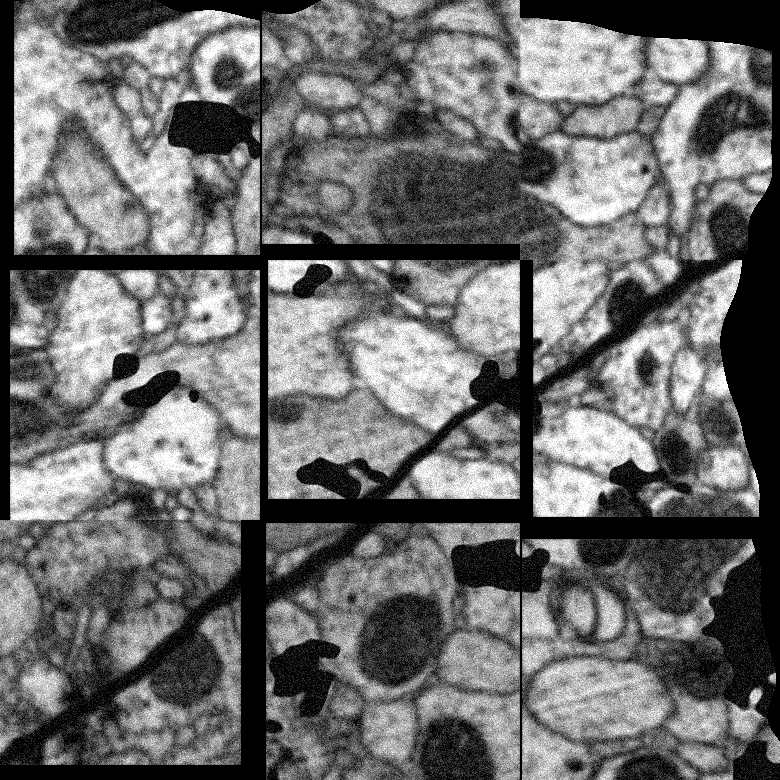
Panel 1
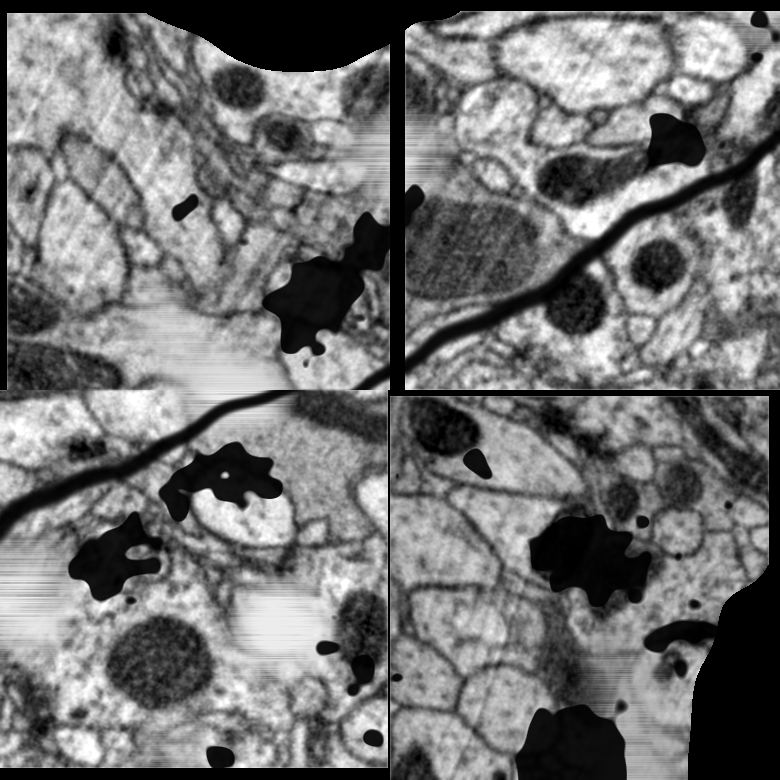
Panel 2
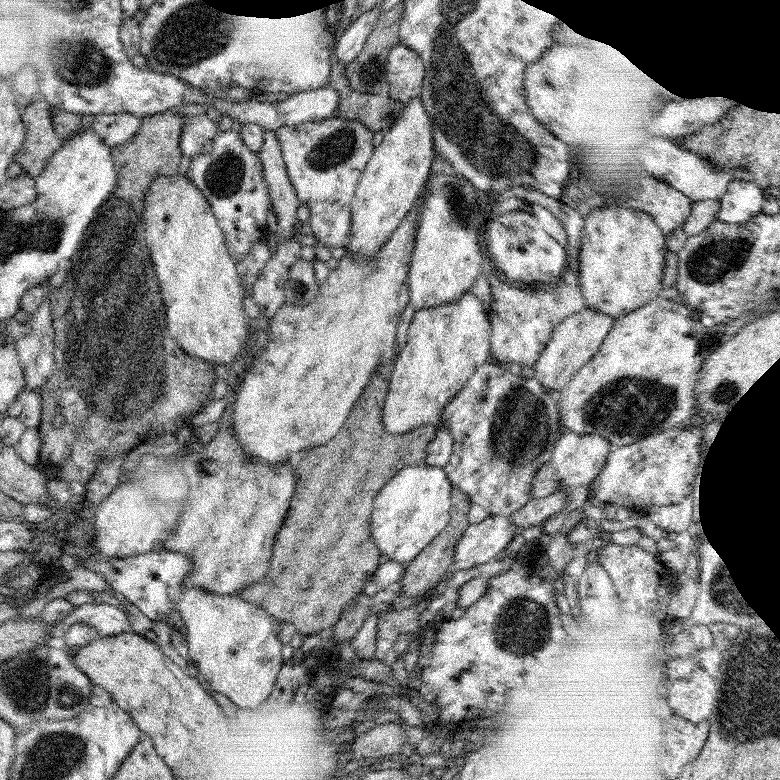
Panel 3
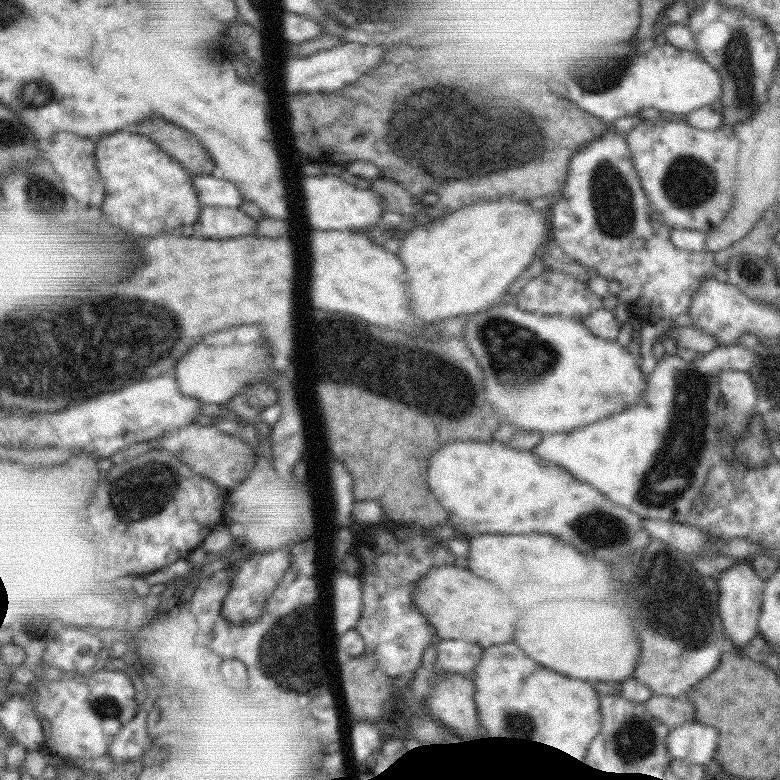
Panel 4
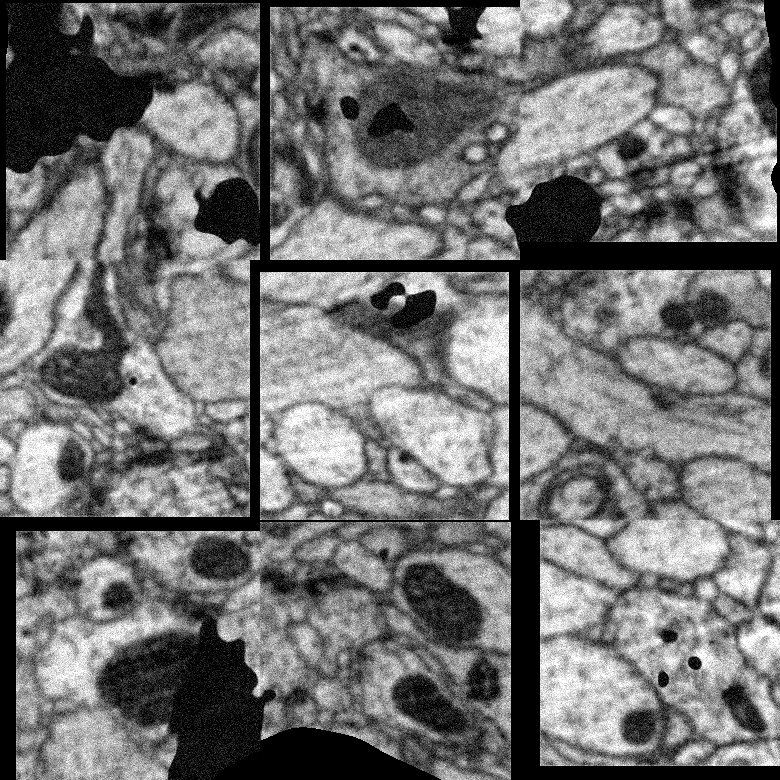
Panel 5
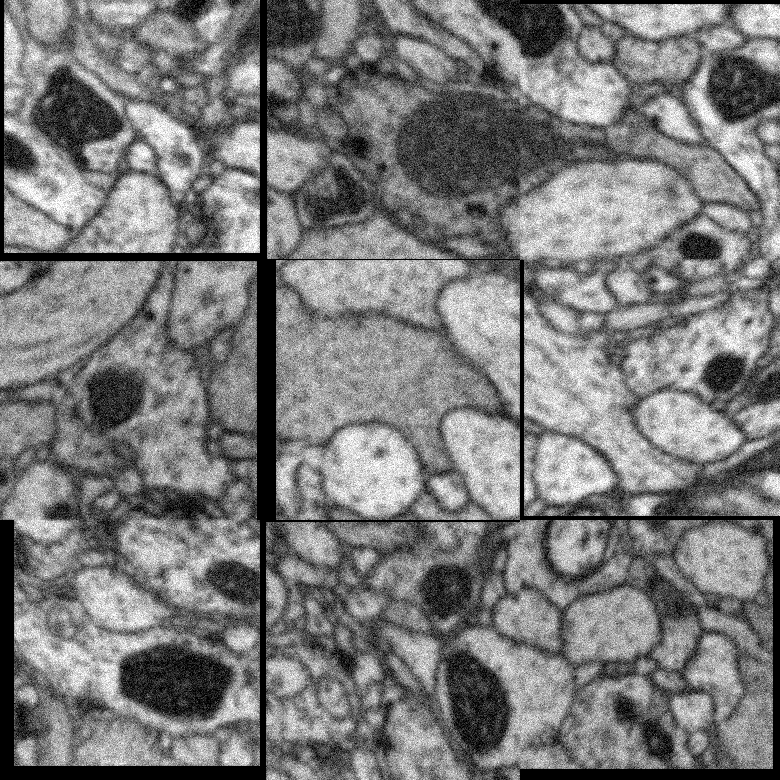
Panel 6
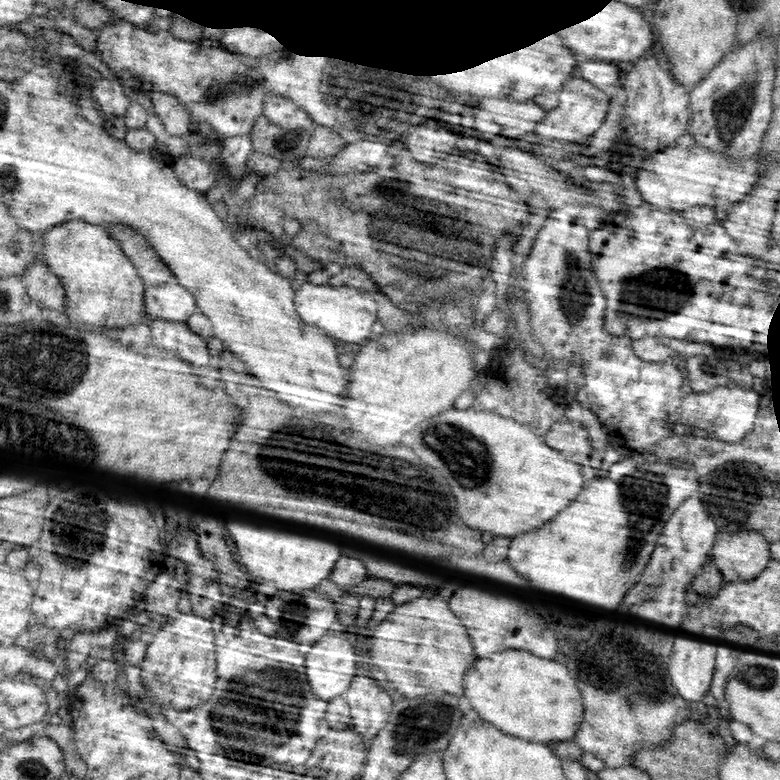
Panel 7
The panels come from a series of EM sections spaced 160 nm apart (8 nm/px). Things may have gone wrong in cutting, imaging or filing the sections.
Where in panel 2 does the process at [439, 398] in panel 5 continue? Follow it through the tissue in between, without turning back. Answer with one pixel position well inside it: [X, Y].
[421, 539]

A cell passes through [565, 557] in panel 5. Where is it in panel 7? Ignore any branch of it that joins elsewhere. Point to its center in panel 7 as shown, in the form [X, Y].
[420, 645]

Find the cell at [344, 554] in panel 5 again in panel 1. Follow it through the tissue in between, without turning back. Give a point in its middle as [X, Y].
[388, 729]

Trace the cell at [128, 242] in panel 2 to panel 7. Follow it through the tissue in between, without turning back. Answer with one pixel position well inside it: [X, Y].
[174, 303]

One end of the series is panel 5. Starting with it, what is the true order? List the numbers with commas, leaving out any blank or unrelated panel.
5, 6, 3, 1, 2, 4, 7

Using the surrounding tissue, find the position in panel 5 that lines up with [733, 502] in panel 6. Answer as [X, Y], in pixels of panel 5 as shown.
[734, 429]

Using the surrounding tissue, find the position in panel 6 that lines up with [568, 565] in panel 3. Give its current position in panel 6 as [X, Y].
[316, 650]

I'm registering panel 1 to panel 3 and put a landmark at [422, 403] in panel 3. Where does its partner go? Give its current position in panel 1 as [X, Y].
[431, 488]

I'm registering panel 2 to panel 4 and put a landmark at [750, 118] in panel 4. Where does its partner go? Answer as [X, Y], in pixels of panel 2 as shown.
[736, 198]

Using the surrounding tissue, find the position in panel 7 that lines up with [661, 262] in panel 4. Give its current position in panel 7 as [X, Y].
[629, 372]

